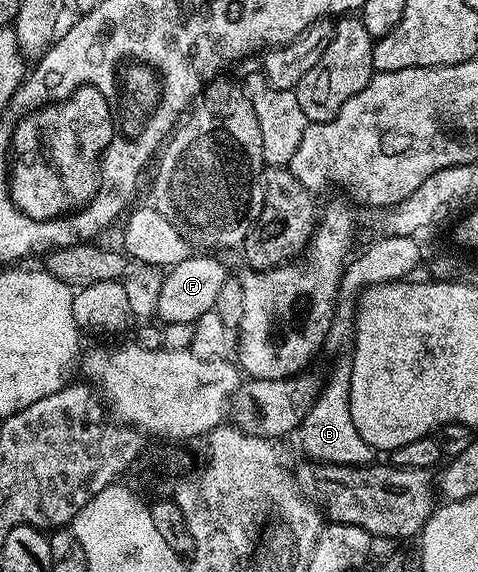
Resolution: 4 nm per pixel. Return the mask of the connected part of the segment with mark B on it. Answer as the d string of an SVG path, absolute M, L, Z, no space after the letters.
M335 310L334 320L330 322L330 328L326 334L325 350L334 354L334 359L338 362L338 367L334 367L330 371L330 380L327 378L322 385L322 392L316 397L316 401L312 405L312 409L308 413L308 417L304 417L302 426L298 428L297 438L302 438L302 447L307 451L311 460L320 463L343 463L349 467L355 465L366 465L371 462L372 457L375 458L376 452L374 448L369 447L360 437L360 433L356 429L356 425L352 421L352 413L350 412L350 364L352 362L351 344L354 341L354 315L351 312Z

